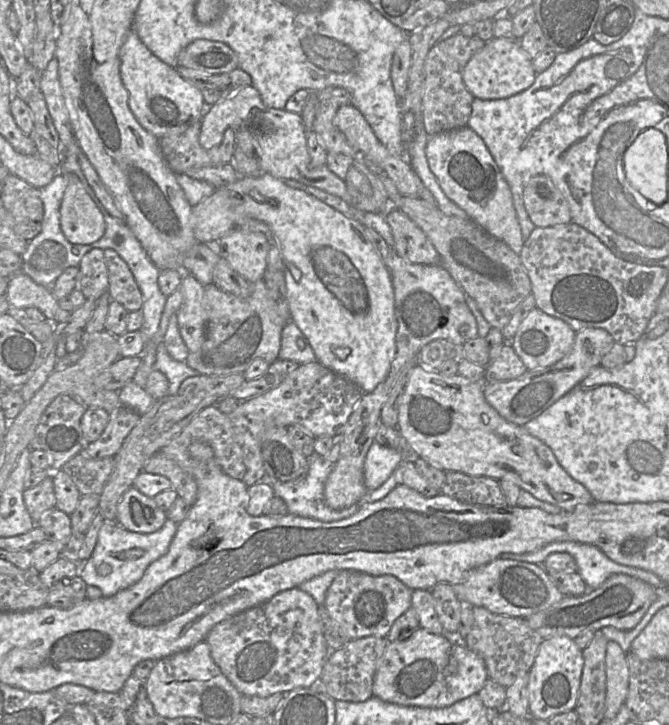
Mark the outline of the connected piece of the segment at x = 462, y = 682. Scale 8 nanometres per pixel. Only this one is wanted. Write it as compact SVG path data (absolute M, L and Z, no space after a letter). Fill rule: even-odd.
M418 627L409 638L387 643L374 676L373 696L401 706L446 708L477 694L487 679L487 669L479 655L451 644L443 635Z

